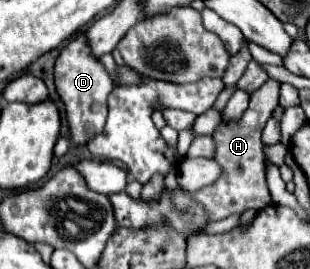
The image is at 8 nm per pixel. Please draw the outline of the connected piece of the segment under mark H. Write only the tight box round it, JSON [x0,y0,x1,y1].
[194,79,280,221]

